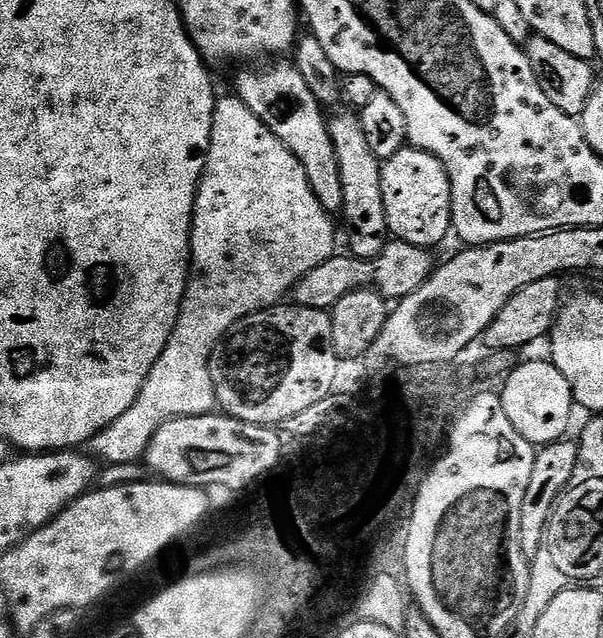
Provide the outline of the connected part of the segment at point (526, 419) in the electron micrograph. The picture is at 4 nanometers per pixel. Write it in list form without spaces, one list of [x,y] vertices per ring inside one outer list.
[[[535,359],[532,363],[520,362],[501,383],[505,417],[509,417],[509,421],[513,421],[513,429],[517,429],[517,433],[521,433],[521,437],[533,445],[558,443],[564,438],[568,434],[567,426],[571,423],[573,408],[569,381],[565,381],[561,369],[557,369],[554,363],[543,359]]]

